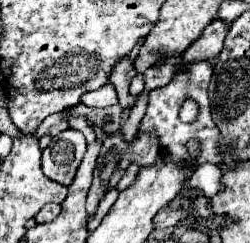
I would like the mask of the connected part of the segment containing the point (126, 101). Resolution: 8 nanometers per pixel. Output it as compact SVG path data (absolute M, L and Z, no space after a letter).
M123 57L123 59L119 61L119 65L115 65L115 69L111 71L111 79L109 79L109 81L111 81L111 83L115 85L115 89L117 89L119 105L121 105L121 107L127 107L127 105L133 107L133 103L135 103L135 97L129 95L129 83L131 83L133 77L135 77L135 69L133 69L129 57Z

